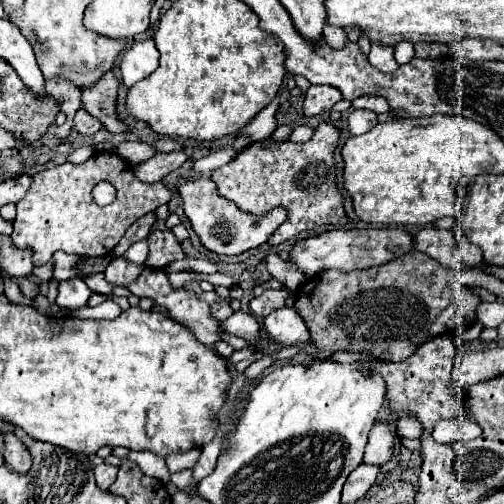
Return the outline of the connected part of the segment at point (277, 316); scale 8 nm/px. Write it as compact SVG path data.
M289 307L271 311L265 317L265 333L283 345L297 345L309 341L309 329L305 327L301 315Z

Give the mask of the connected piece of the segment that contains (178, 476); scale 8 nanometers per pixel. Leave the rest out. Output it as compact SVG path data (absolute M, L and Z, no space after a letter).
M186 469L171 475L171 482L177 485L179 490L188 490L192 481L192 469Z

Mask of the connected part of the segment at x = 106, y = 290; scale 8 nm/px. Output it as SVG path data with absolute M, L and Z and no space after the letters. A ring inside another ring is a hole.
M91 273L91 275L87 275L87 277L85 277L85 283L87 283L87 287L89 287L93 293L101 293L101 295L109 295L111 289L113 289L113 285L105 281L103 273Z

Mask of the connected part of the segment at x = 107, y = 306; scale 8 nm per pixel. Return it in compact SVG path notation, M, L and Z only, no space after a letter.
M107 299L105 303L97 305L97 307L81 307L81 309L75 309L71 311L73 317L81 317L81 319L115 319L121 315L121 307L113 301L113 299Z

